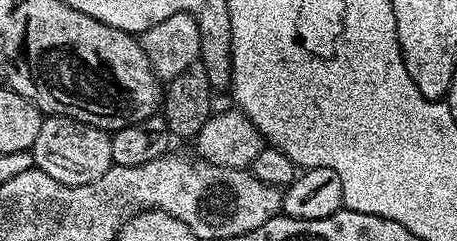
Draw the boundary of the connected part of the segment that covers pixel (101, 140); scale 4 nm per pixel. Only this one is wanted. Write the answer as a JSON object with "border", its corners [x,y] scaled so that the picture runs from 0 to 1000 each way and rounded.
{"border":[[[101,481],[85,527],[85,560],[77,560],[68,631],[79,697],[112,726],[112,743],[129,743],[129,759],[149,768],[208,759],[208,743],[225,726],[225,710],[249,685],[243,660],[241,556],[228,535],[199,527],[153,485]]]}

